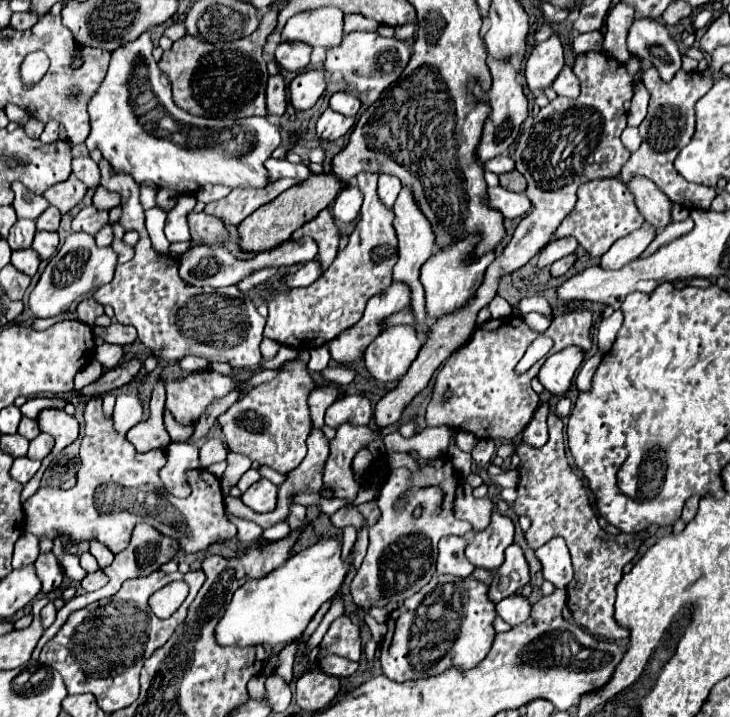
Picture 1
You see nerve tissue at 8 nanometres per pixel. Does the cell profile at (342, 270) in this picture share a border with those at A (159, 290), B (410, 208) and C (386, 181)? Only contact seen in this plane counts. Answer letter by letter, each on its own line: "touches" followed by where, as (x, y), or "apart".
A: touches (264, 327)
B: touches (397, 243)
C: touches (378, 197)

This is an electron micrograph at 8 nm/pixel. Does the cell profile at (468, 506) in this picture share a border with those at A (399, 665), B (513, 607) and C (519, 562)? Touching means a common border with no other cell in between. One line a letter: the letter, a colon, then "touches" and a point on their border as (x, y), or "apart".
A: apart
B: apart
C: apart

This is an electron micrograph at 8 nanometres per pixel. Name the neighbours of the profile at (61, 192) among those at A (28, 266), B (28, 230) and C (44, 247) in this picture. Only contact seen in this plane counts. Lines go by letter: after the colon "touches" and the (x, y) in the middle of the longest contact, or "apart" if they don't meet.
A: apart
B: apart
C: apart

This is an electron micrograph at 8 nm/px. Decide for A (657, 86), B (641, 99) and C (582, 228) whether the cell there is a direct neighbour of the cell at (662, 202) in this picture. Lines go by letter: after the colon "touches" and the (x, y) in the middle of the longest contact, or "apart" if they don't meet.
A: touches (653, 183)
B: apart
C: touches (634, 202)

